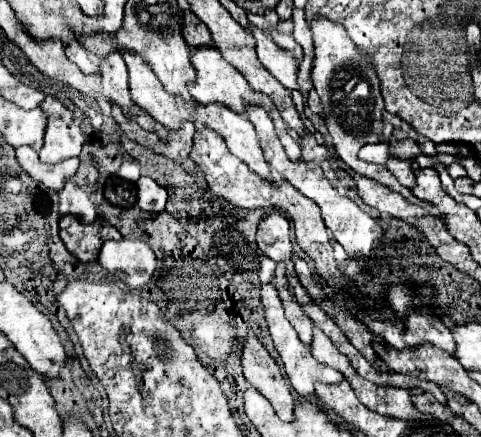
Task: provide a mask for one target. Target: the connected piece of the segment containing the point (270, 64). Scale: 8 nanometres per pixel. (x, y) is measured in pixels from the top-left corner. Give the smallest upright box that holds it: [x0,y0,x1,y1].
[252,28,298,90]

